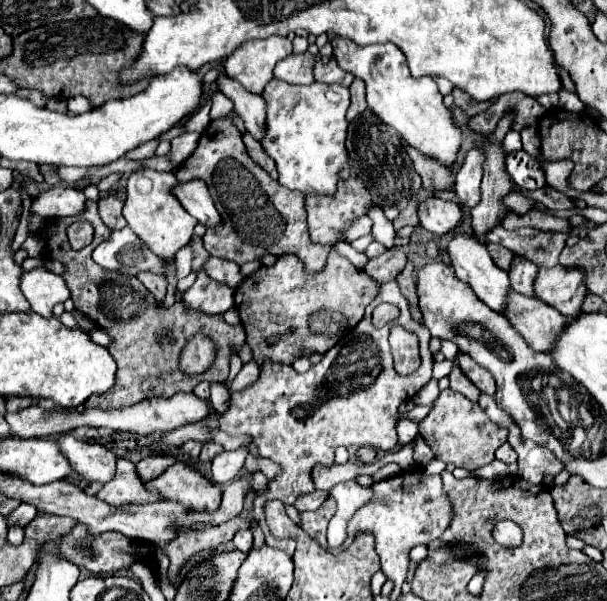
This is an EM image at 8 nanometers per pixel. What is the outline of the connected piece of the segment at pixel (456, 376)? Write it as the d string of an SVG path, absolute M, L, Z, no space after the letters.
M454 366L454 370L450 372L448 378L450 378L450 388L452 388L452 390L464 394L464 396L466 396L468 400L472 400L472 402L478 402L478 398L480 398L478 388L464 376L464 372L460 370L460 366Z

